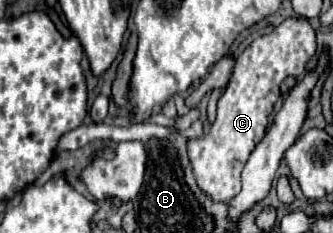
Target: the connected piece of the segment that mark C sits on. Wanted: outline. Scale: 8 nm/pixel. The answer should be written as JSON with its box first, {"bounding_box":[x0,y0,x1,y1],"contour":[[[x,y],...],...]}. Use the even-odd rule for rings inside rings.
{"bounding_box":[188,18,316,202],"contour":[[[288,18],[272,34],[258,36],[234,64],[232,78],[218,100],[218,116],[208,136],[188,142],[198,186],[214,200],[228,202],[240,192],[240,174],[250,152],[264,138],[268,116],[280,98],[280,82],[286,76],[302,76],[306,62],[316,52],[316,34],[306,18]]]}

